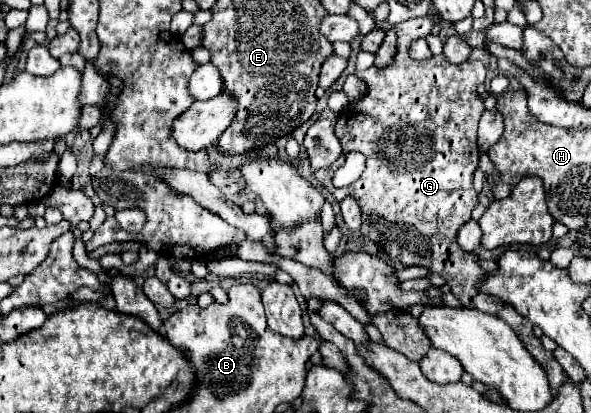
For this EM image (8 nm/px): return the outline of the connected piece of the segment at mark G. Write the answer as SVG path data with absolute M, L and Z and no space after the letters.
M432 16L426 18L412 18L406 22L396 24L394 28L398 32L398 54L390 68L368 68L364 72L356 72L360 80L366 82L368 94L360 102L348 104L336 124L336 138L342 144L342 154L348 152L362 152L366 156L366 170L354 184L346 188L336 188L332 184L332 174L344 164L346 156L340 156L330 168L316 170L316 180L328 188L328 192L342 200L346 196L354 196L362 206L362 236L382 246L392 260L400 260L404 266L428 266L432 272L440 274L446 284L452 288L452 294L468 308L476 308L480 312L492 314L502 318L510 324L510 328L518 334L520 342L526 346L526 350L540 362L540 366L546 370L550 388L554 394L558 394L558 386L566 380L566 372L562 366L554 360L554 352L546 352L540 338L532 334L532 324L526 318L522 318L510 304L502 302L500 298L480 292L478 284L486 280L486 272L478 264L478 256L464 252L456 242L456 232L462 224L466 224L472 218L472 210L478 204L478 194L472 186L472 174L478 168L478 144L476 144L476 128L480 122L480 116L484 112L484 104L476 94L476 86L484 82L486 68L480 60L470 60L464 64L450 64L444 56L432 56L428 60L412 60L408 54L410 42L416 38L426 38L432 30Z

